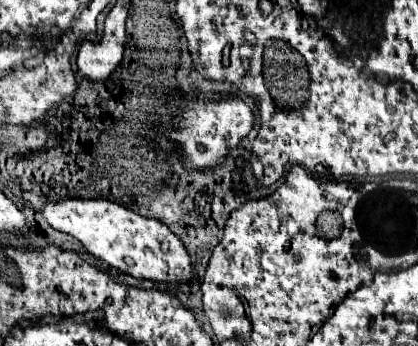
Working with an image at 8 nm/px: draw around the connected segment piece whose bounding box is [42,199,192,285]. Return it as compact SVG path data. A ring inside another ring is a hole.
M68 199L46 205L42 213L54 229L76 237L94 257L104 259L110 267L126 275L178 285L188 283L192 277L192 263L186 247L180 237L158 219L146 219L108 199Z

